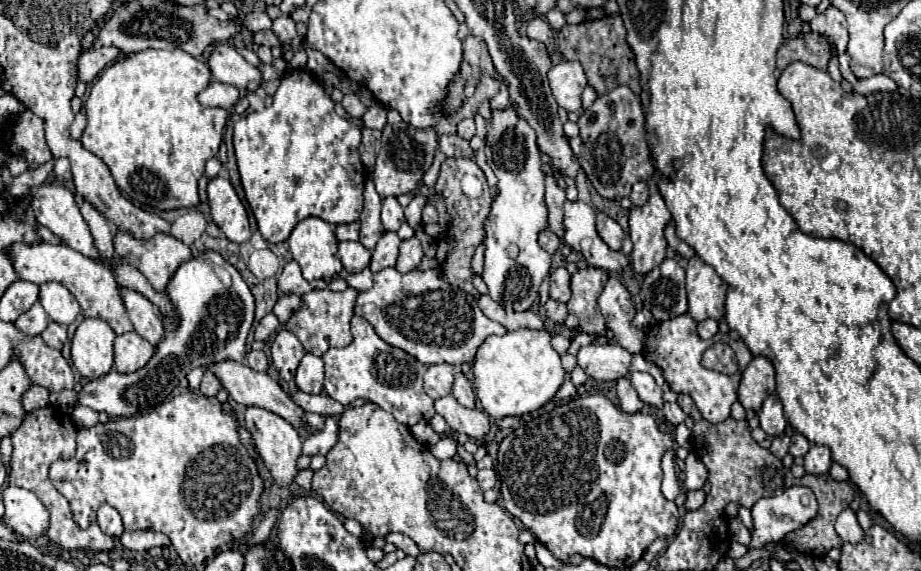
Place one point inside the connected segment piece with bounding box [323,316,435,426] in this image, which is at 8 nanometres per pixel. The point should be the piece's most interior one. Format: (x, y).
(369, 368)

